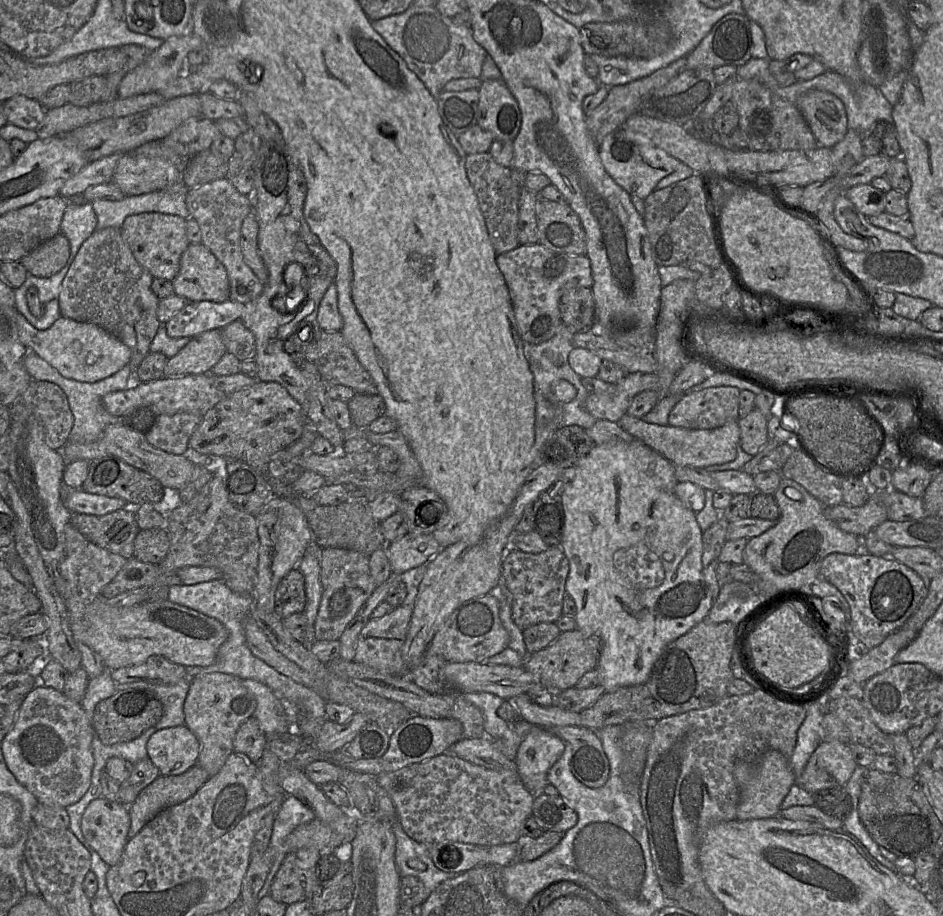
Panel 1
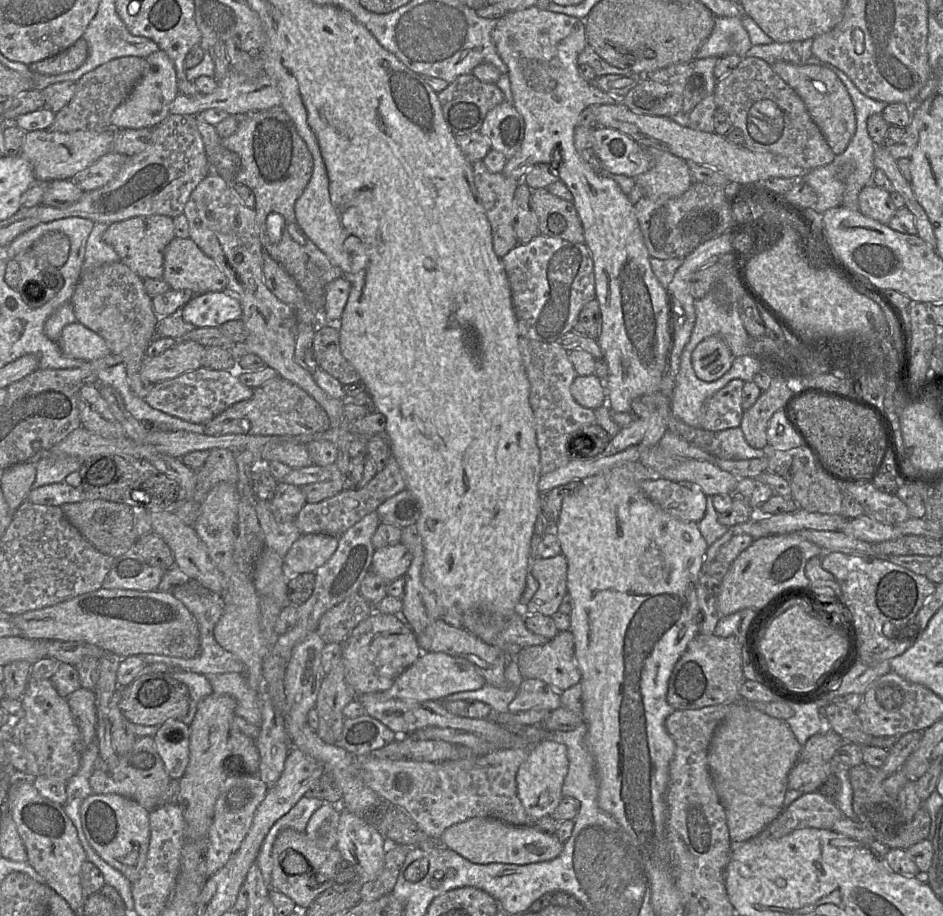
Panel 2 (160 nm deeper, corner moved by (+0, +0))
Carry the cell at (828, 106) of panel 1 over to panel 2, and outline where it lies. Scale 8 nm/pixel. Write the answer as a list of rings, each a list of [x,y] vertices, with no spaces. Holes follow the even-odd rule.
[[[781,61],[771,67],[802,99],[833,153],[842,154],[855,133],[856,118],[851,97],[839,77],[829,68],[806,63],[792,64]]]

